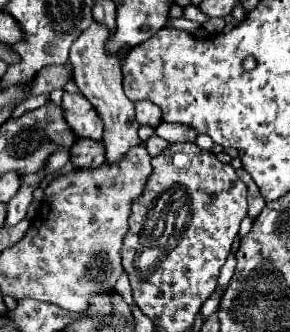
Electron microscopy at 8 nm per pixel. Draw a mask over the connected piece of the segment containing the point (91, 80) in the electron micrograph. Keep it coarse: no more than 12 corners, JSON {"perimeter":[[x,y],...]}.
{"perimeter":[[93,22],[71,46],[75,84],[99,112],[107,162],[139,144],[121,62]]}

